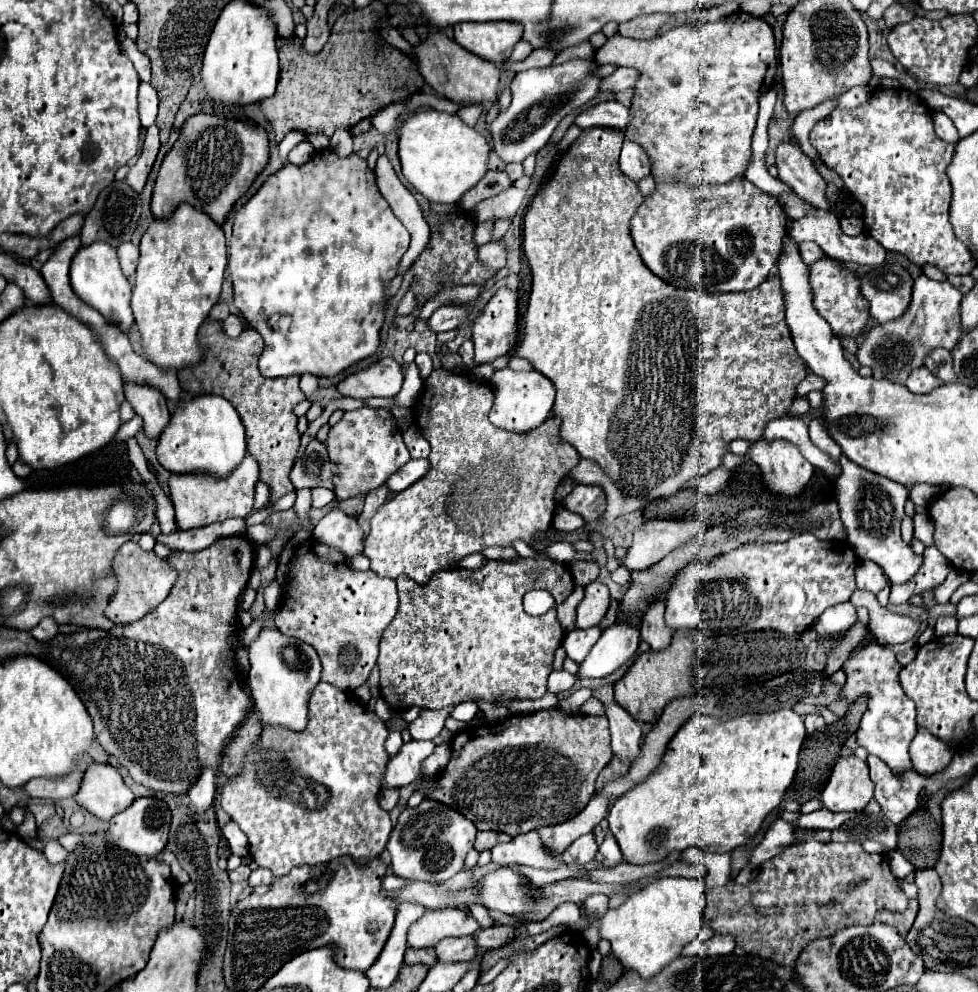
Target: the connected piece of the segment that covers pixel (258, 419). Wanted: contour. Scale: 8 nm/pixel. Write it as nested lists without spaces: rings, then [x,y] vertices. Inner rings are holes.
[[[206,320],[198,330],[198,342],[204,348],[202,362],[178,372],[180,386],[192,396],[200,394],[224,396],[236,408],[246,428],[248,454],[258,462],[260,482],[268,484],[270,488],[270,502],[268,502],[270,508],[278,498],[294,490],[288,474],[300,446],[300,434],[296,430],[298,418],[294,416],[292,408],[306,398],[298,386],[300,376],[286,376],[286,378],[262,376],[258,370],[258,358],[262,354],[264,342],[262,336],[252,328],[246,328],[238,338],[228,338],[222,332],[220,322]]]

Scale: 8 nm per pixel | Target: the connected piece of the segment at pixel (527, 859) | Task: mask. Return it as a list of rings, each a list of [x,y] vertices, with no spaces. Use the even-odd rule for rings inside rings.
[[[536,830],[520,834],[506,844],[496,844],[492,848],[492,860],[496,864],[522,864],[542,870],[554,870],[562,864],[560,856],[554,856],[548,848],[542,846],[540,834]]]

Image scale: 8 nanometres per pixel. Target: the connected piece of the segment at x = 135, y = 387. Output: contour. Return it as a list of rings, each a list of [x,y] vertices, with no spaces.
[[[124,382],[124,396],[132,404],[134,412],[144,418],[144,430],[150,438],[158,438],[170,422],[170,412],[164,394],[148,384]]]

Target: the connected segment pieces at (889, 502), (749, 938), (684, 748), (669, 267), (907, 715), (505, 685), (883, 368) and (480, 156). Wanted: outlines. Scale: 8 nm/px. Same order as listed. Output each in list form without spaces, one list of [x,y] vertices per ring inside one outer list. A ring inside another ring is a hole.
[[[844,454],[840,456],[840,464],[842,476],[836,480],[836,500],[840,506],[842,522],[848,530],[850,546],[854,548],[858,558],[876,562],[888,576],[890,584],[908,582],[922,566],[922,556],[914,556],[910,544],[900,538],[900,522],[904,516],[904,502],[908,500],[908,490],[898,482],[872,474],[870,470],[862,470]]]
[[[806,840],[806,842],[794,842],[794,844],[790,844],[782,854],[778,854],[778,856],[766,860],[766,862],[760,866],[760,870],[758,870],[754,882],[750,882],[750,884],[746,884],[746,886],[738,886],[738,884],[730,882],[730,884],[720,886],[720,888],[706,888],[704,924],[710,924],[718,934],[732,934],[732,936],[736,936],[736,944],[742,946],[746,952],[750,952],[750,954],[760,954],[760,956],[764,956],[764,958],[768,958],[768,960],[772,960],[772,962],[778,962],[778,964],[784,966],[784,968],[790,968],[790,966],[794,966],[794,962],[796,962],[800,950],[802,950],[808,942],[812,942],[812,940],[816,940],[816,938],[822,938],[822,936],[832,936],[836,930],[842,930],[842,928],[852,926],[852,924],[872,924],[872,922],[874,922],[874,914],[876,914],[878,910],[882,910],[882,908],[886,908],[886,910],[890,910],[890,912],[904,912],[906,906],[908,906],[908,898],[906,898],[906,894],[900,890],[898,878],[890,872],[890,864],[888,864],[888,858],[886,858],[884,854],[868,854],[858,842],[828,842],[828,844],[822,844],[822,842],[816,842],[816,840]]]
[[[790,708],[772,714],[746,714],[736,718],[694,714],[674,734],[664,752],[664,762],[660,762],[660,770],[656,770],[648,782],[642,782],[620,796],[610,808],[610,832],[616,836],[622,856],[630,864],[650,864],[666,858],[674,850],[682,852],[688,846],[720,854],[742,846],[760,830],[762,820],[778,808],[784,792],[794,782],[804,736],[804,718]]]
[[[736,178],[722,186],[700,188],[670,182],[656,184],[656,192],[644,200],[632,218],[632,238],[646,266],[676,288],[696,288],[704,292],[740,292],[760,286],[778,260],[784,228],[786,218],[776,198],[752,186],[746,178]]]
[[[870,642],[864,650],[860,650],[858,656],[848,658],[842,668],[848,676],[844,686],[846,700],[854,702],[860,694],[870,694],[868,710],[864,712],[860,728],[858,728],[858,744],[864,746],[868,754],[882,758],[896,776],[902,776],[904,772],[914,770],[912,760],[908,758],[908,746],[918,730],[916,708],[914,708],[914,702],[908,700],[906,692],[900,688],[898,672],[902,666],[898,664],[896,654],[878,642]]]
[[[552,530],[536,536],[530,544],[530,548],[536,552],[534,558],[514,558],[514,560],[490,560],[490,558],[484,558],[484,566],[478,568],[478,570],[462,570],[462,568],[456,568],[456,570],[440,570],[440,574],[432,574],[432,578],[426,582],[426,584],[418,584],[418,582],[412,582],[412,578],[408,576],[398,576],[396,578],[396,584],[398,584],[398,594],[400,594],[400,608],[398,608],[398,614],[394,616],[394,620],[390,622],[390,626],[384,630],[382,634],[382,642],[380,642],[380,658],[378,658],[378,666],[380,666],[380,692],[382,692],[382,698],[390,704],[390,708],[394,712],[404,712],[406,708],[412,708],[412,706],[418,706],[418,708],[432,708],[432,710],[438,710],[438,708],[446,708],[446,706],[452,706],[452,704],[458,704],[458,702],[464,702],[468,698],[474,698],[474,696],[480,696],[488,702],[494,702],[496,696],[508,696],[508,698],[528,698],[528,700],[534,700],[534,698],[542,698],[546,694],[546,678],[548,674],[554,670],[552,668],[552,662],[554,662],[554,650],[562,644],[562,638],[564,638],[564,632],[556,620],[556,606],[550,608],[546,614],[542,616],[530,616],[524,612],[522,608],[522,598],[526,592],[534,590],[534,588],[542,588],[542,590],[548,590],[554,598],[556,604],[564,602],[572,590],[574,590],[574,578],[572,578],[572,572],[570,572],[570,566],[568,564],[562,564],[562,562],[556,562],[556,560],[550,560],[546,556],[546,550],[548,546],[552,546],[556,540],[554,540],[554,534]],[[528,568],[544,568],[542,570],[542,576],[538,582],[532,582],[528,576],[526,576],[526,570]]]
[[[918,276],[912,286],[910,308],[896,318],[896,322],[874,324],[858,340],[856,360],[862,366],[872,368],[872,378],[886,378],[894,384],[904,384],[914,368],[924,366],[928,350],[946,348],[952,350],[960,340],[960,302],[962,292],[950,282],[936,282],[928,276]]]
[[[424,110],[406,118],[398,128],[398,156],[402,164],[402,174],[430,202],[442,202],[442,204],[458,202],[462,194],[468,192],[472,186],[476,186],[476,182],[488,172],[488,166],[486,166],[488,152],[490,152],[490,146],[486,138],[478,134],[474,128],[466,126],[456,114]]]

